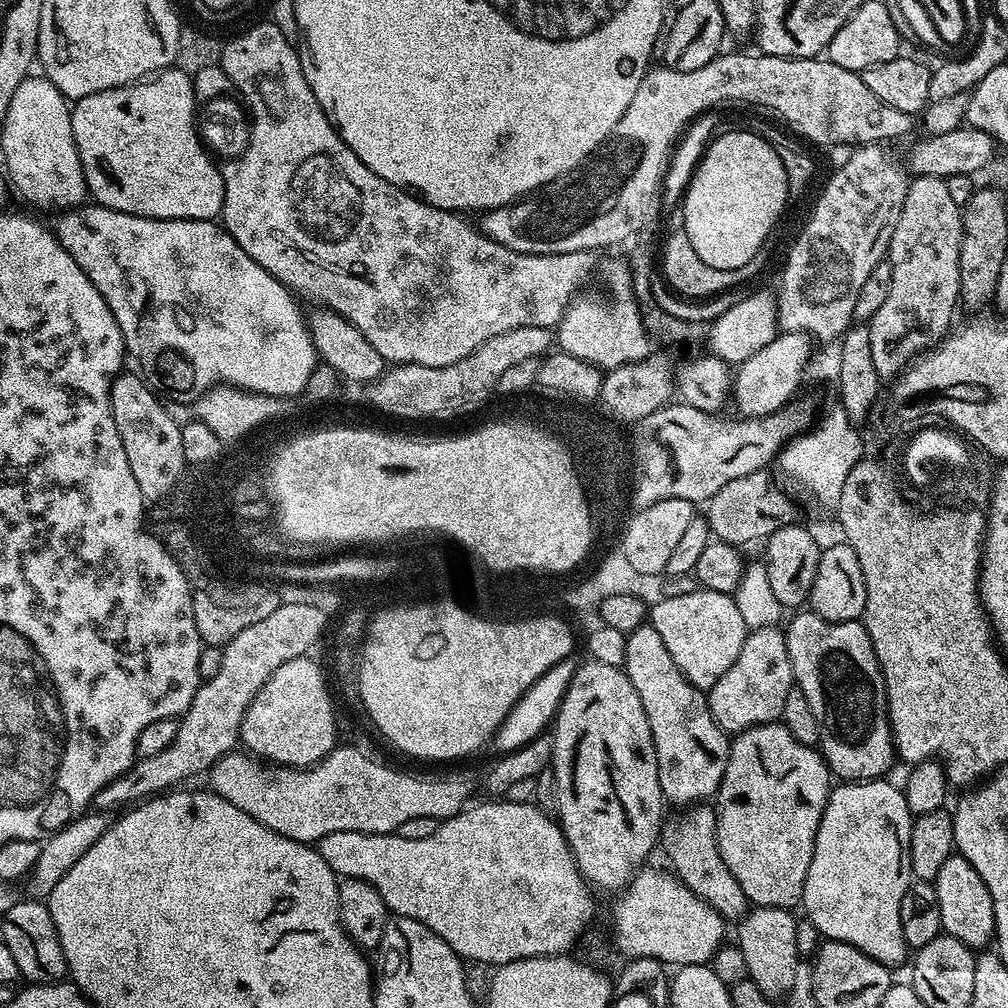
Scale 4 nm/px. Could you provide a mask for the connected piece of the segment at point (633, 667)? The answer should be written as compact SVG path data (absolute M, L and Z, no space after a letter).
M645 622L627 633L624 673L630 678L638 698L642 698L642 710L646 710L646 722L650 722L650 734L654 742L654 754L658 762L658 782L669 805L699 805L716 795L726 774L729 733L718 726L708 705L707 695L695 688L674 666L666 642L662 642L658 630Z

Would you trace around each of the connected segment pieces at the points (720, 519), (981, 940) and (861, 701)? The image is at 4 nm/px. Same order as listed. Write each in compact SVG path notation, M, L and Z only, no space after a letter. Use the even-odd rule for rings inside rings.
M767 471L754 474L742 474L742 478L734 478L734 482L726 482L718 494L714 494L706 504L706 515L710 521L712 535L715 539L745 546L755 540L763 541L792 512L792 504L788 496L768 477Z
M954 854L942 862L942 870L938 870L934 883L938 894L938 910L942 910L943 931L958 938L958 942L970 949L987 949L996 935L996 919L992 895L990 890L986 890L986 882L982 882L982 874L978 874L978 870L974 870L964 856Z
M800 610L793 616L796 617L784 632L792 678L795 687L806 694L814 718L818 718L818 751L828 764L829 772L840 782L887 777L897 755L888 721L882 670L870 634L860 620L830 622L811 610Z

